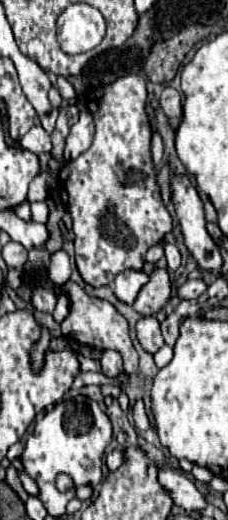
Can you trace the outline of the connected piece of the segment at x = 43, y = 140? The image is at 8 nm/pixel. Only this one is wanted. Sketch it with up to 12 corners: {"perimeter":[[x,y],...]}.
{"perimeter":[[32,126],[20,140],[28,152],[52,150],[50,136],[42,126]]}

